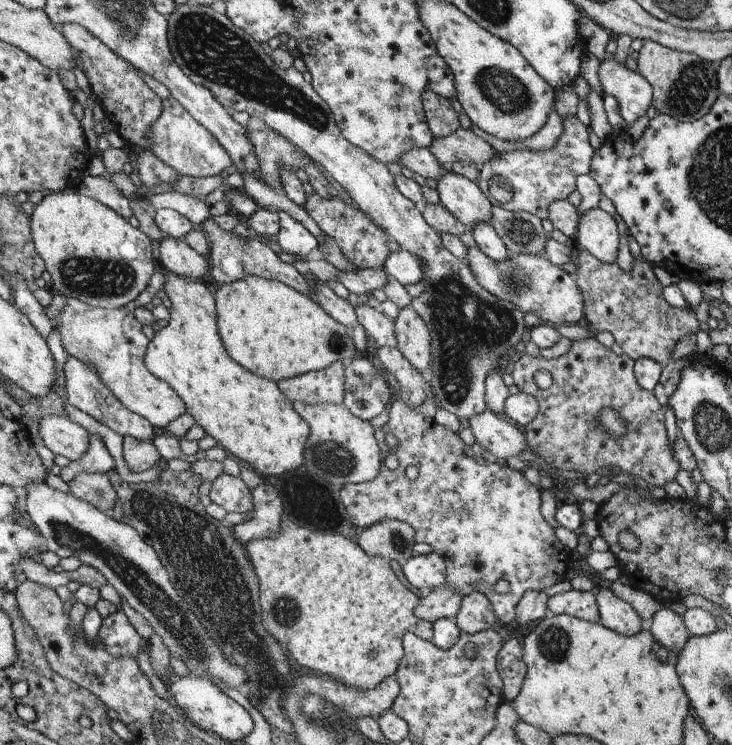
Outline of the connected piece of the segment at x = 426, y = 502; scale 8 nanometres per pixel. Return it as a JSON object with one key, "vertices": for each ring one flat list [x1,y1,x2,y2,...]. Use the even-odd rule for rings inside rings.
{"vertices":[[394,397,388,406,388,409,388,423,375,429,375,437,381,450,381,457,383,458,383,467,381,468,381,471,376,475,376,478,373,478,371,481,360,482,360,484,346,483,339,492,340,498,342,498,342,502,344,502,346,510,348,510,348,516,350,516,351,523,354,524,354,526,357,526,358,530,361,530,384,519,398,519,407,522,415,530,415,541,418,544,422,543,424,546,427,546,429,550,437,552,442,558,444,558,446,562,445,582,450,588,454,588,454,590,457,590,462,596,472,594,473,592,481,592,492,603,497,620,504,623,514,622,516,618,514,608,516,608,522,595,527,590,543,591,546,590,546,588,550,588,550,586,554,586,554,584,566,579,566,573,572,566,572,553,561,541,555,538,554,527,546,522,540,513,540,494,542,489,531,484,526,477,524,477,523,472,517,470,515,467,500,468,498,464,478,464,478,462,474,460,472,446,466,445,457,433,453,432,448,427,436,423,433,417,424,416,422,413,414,410,412,406,408,406,402,398],[387,434,392,434,392,436,395,436,396,440,398,440,398,448,393,452,399,460,399,466,395,470,388,470,384,465,384,459,389,454,392,454,385,439],[408,466,416,466,416,468,418,468,418,476,416,476,414,480,411,480,406,475,406,468,408,468],[500,578,508,580,508,584,510,584,510,592,499,594,494,590,494,584,496,584]]}

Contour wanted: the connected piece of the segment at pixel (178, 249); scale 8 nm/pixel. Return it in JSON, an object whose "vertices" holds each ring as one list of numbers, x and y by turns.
{"vertices":[[166,236,159,244,160,260,164,272,202,279,211,264,206,262,204,255,194,250,185,240]]}

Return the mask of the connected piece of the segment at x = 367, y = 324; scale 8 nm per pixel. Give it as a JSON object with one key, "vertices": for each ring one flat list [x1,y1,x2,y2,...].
{"vertices":[[363,302,355,306,355,313,359,324,365,328,367,336,378,346,397,346,395,323,383,311]]}

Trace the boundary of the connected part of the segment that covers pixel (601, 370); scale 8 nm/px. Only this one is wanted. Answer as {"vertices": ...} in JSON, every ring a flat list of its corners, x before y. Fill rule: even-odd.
{"vertices":[[595,337,574,341,570,350,558,358,546,359,542,355,532,357,526,354,515,363,507,363,506,369,514,379,513,384,518,386,520,392,534,395,539,404,538,416,524,428,529,448,557,470,572,470,589,476,600,468,612,465,628,474,640,476,647,484,660,488,676,480,681,466,666,435,666,409,658,403,653,391,638,384,633,371,634,365,635,360,626,353,618,356,612,349,600,344],[541,368,548,370,553,380,552,385,545,390,540,389,534,381,534,372],[604,407,613,408,625,420,627,432,623,437,615,439,597,426,597,416]]}

